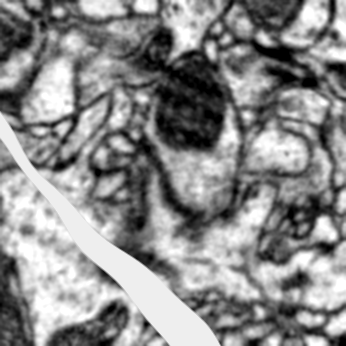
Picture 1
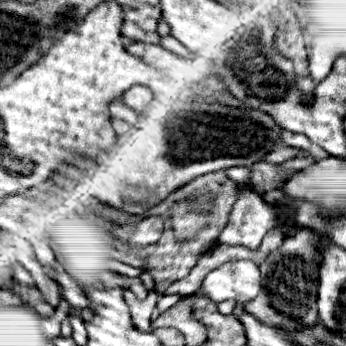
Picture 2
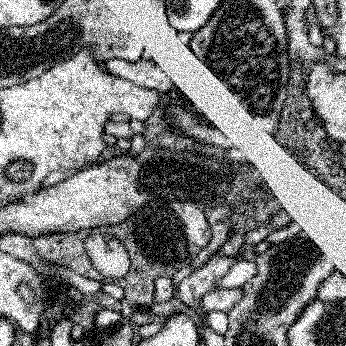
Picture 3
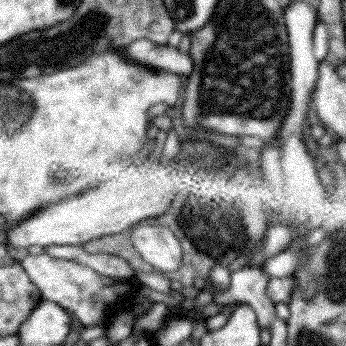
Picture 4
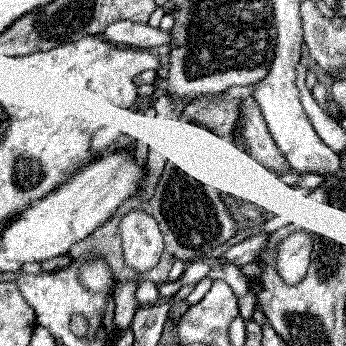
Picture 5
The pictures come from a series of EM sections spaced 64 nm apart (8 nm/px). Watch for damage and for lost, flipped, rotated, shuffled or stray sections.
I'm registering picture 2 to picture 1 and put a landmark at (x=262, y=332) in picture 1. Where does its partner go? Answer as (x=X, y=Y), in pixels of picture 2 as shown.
(x=33, y=268)

